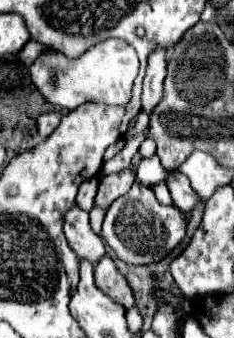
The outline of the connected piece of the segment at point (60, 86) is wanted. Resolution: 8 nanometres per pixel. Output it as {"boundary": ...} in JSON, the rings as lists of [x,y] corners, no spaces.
{"boundary":[[[111,38],[107,42],[107,48],[101,50],[99,46],[91,46],[91,50],[87,50],[87,54],[81,54],[79,58],[67,58],[65,54],[59,54],[59,50],[47,50],[29,66],[29,76],[33,86],[45,96],[47,102],[65,110],[75,110],[83,102],[99,102],[113,106],[127,104],[131,100],[137,70],[139,60],[133,46],[121,42],[119,38]]]}

